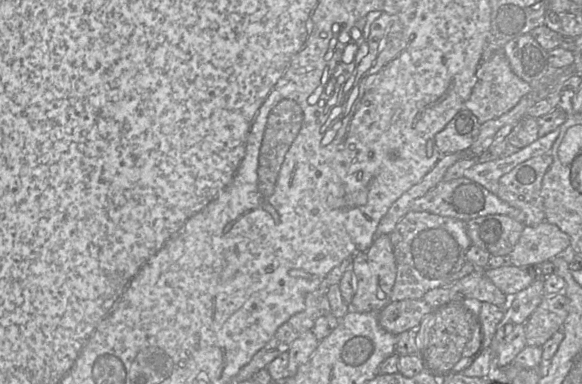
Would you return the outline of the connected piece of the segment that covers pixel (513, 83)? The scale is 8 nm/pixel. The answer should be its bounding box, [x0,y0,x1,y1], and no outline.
[465,52,533,124]

